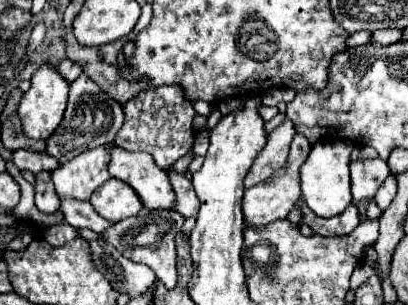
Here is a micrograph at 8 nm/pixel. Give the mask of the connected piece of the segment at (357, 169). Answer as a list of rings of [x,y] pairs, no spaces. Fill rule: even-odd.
[[[354,160],[350,164],[350,178],[352,178],[352,194],[354,202],[368,200],[374,192],[382,186],[382,182],[390,176],[390,168],[384,160]]]

